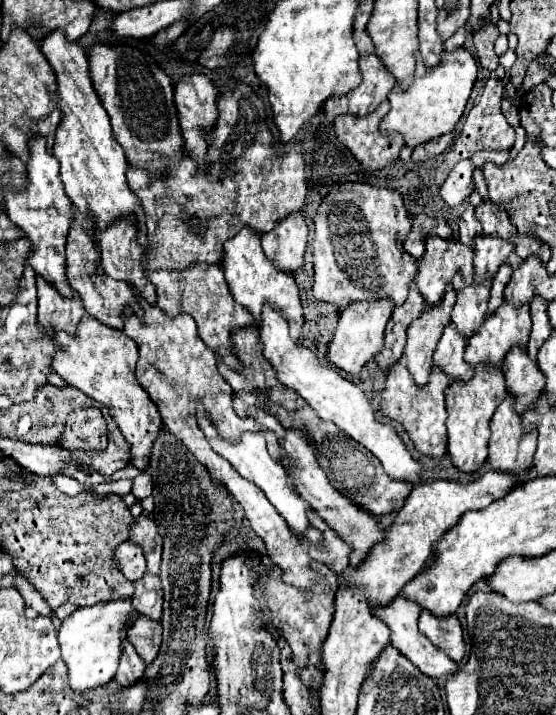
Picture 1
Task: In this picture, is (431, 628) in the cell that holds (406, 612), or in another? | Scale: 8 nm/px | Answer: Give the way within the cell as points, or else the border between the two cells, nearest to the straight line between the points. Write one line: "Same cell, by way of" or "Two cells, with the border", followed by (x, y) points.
Two cells, with the border (422, 611), (418, 622), (419, 631), (435, 647), (442, 649), (453, 661), (458, 662)

